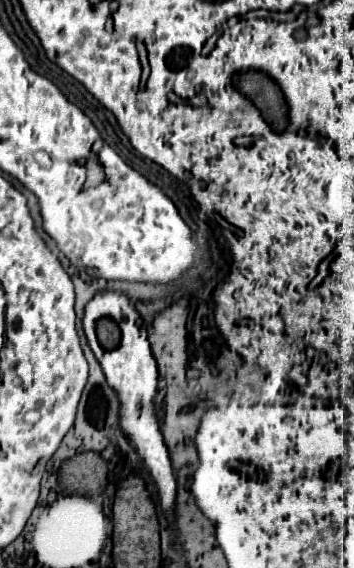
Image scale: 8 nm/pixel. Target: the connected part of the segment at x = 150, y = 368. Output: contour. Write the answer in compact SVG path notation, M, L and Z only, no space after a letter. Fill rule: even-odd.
M105 290L105 292L97 292L85 306L85 314L83 314L83 332L87 336L87 344L93 350L97 362L101 364L107 382L113 386L113 390L117 390L117 396L121 398L121 428L127 434L129 442L135 446L141 462L145 464L145 468L149 470L149 474L153 476L153 482L157 486L159 492L159 504L163 508L163 512L167 514L167 518L173 518L173 504L175 504L175 492L177 492L177 480L173 476L171 470L171 460L169 460L169 452L167 446L161 438L161 430L155 418L155 392L157 392L157 362L151 356L151 348L147 342L147 328L139 316L139 312L131 306L129 298L121 292L115 290ZM109 316L117 322L117 326L121 328L121 342L115 350L107 352L101 348L97 336L95 336L95 320Z

